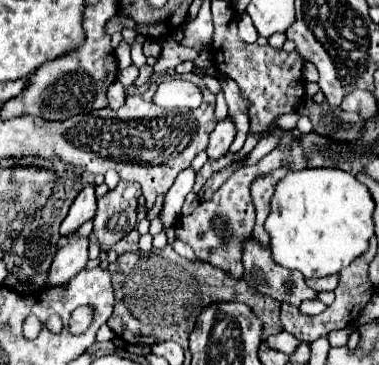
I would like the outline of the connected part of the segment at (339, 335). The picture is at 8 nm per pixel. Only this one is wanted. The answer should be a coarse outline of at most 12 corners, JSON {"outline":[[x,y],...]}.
{"outline":[[352,327],[331,331],[329,343],[331,347],[347,345]]}

